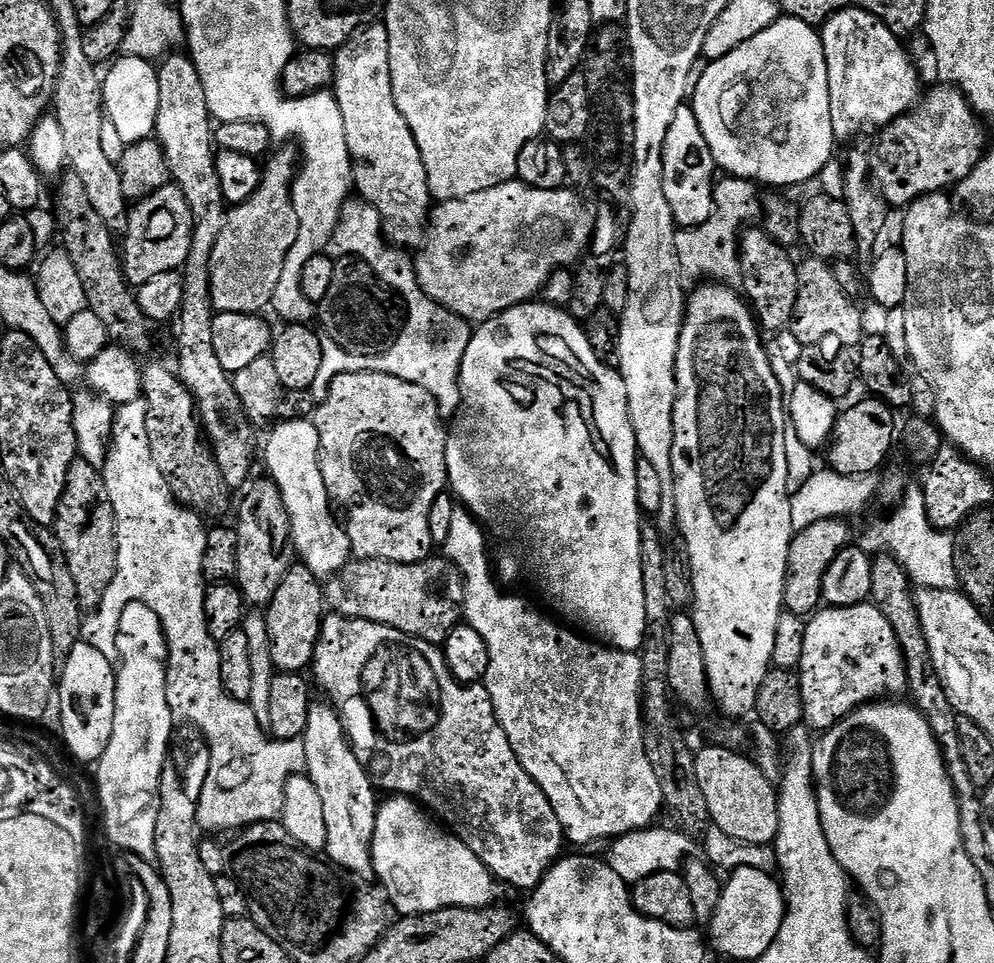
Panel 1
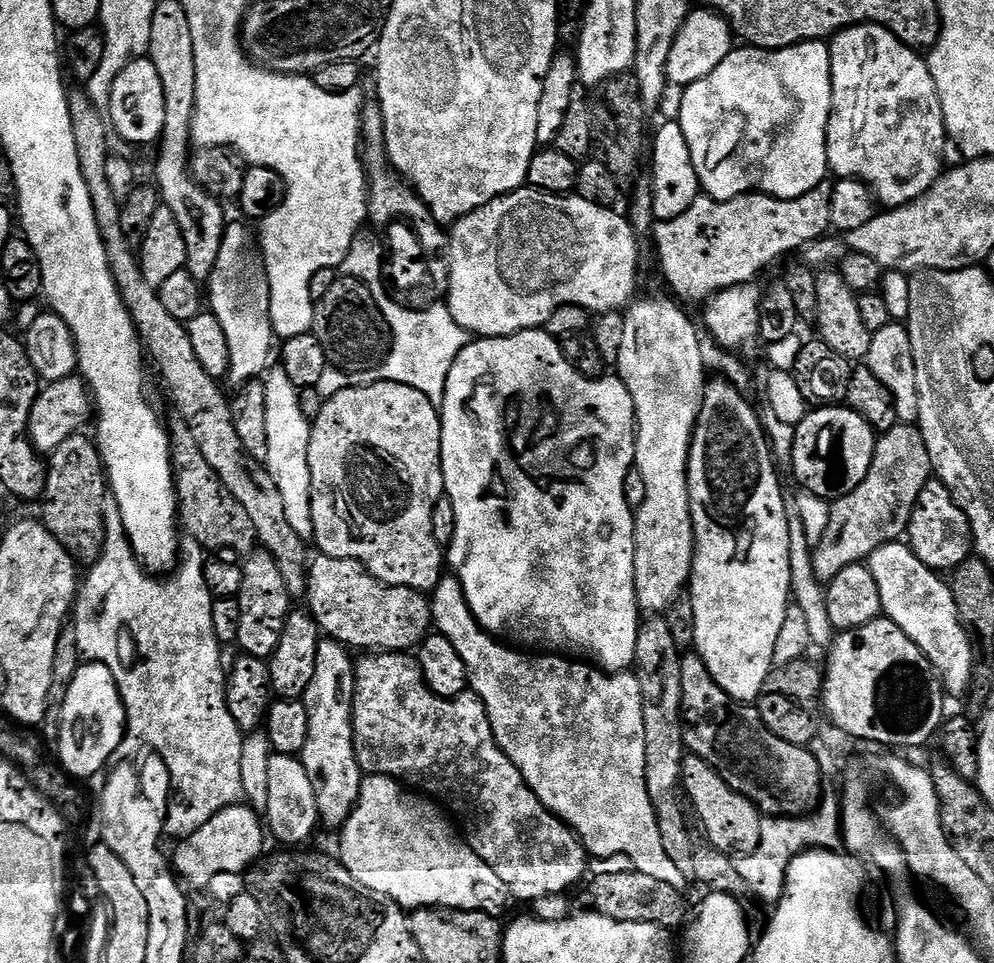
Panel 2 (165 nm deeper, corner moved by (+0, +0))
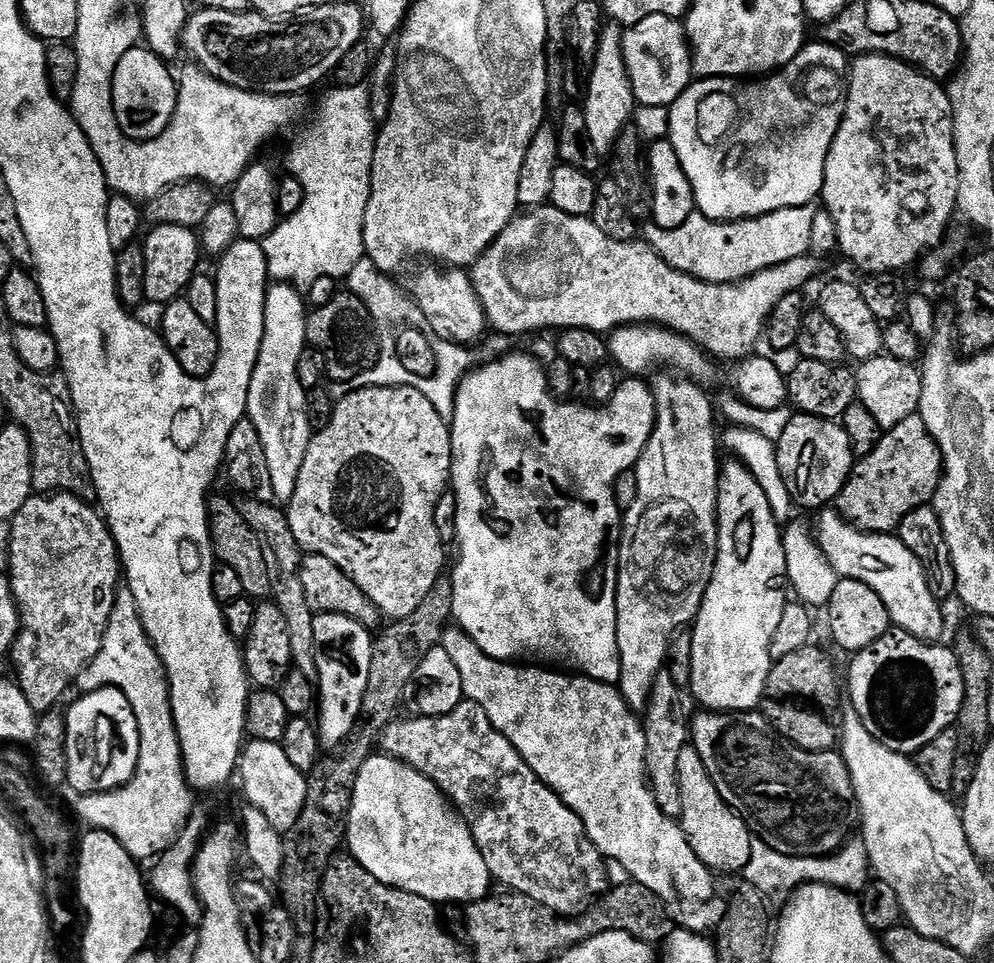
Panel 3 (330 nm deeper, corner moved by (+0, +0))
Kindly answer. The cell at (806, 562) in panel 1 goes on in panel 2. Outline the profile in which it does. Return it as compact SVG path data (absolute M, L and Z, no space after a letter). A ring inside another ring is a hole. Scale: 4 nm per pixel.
M897 422L890 431L883 433L877 439L874 458L864 481L854 486L850 494L831 501L829 521L826 522L821 540L812 548L816 577L821 582L833 580L838 574L842 574L842 570L846 570L846 566L865 563L868 557L874 554L874 550L878 550L883 544L899 541L907 533L914 506L918 502L918 494L922 494L922 486L926 486L926 482L933 479L933 476L930 450L926 450L926 442L916 424Z

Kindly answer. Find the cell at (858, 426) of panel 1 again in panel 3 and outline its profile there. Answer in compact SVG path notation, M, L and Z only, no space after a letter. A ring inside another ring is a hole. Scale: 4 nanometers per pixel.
M792 415L790 426L786 426L782 438L775 441L775 448L781 480L793 501L799 507L801 504L815 510L831 505L838 494L842 494L842 486L846 486L852 466L858 459L843 423L824 420L820 416Z

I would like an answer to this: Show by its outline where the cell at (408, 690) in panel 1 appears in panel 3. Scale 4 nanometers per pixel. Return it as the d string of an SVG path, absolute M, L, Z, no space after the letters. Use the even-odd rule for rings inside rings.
M465 699L464 703L459 704L456 711L446 714L445 716L412 716L403 720L397 718L388 725L382 734L382 748L389 756L393 756L395 760L400 760L404 764L408 764L414 770L421 772L426 778L430 778L430 782L434 782L439 786L440 791L448 797L453 808L459 815L464 817L468 827L472 830L472 837L478 846L478 850L482 854L482 858L486 858L486 866L490 870L493 881L497 885L503 886L505 889L513 892L521 892L522 895L530 897L534 902L538 902L542 906L546 906L555 912L558 916L567 916L569 918L577 915L585 906L592 903L593 900L604 895L610 887L605 861L602 859L600 851L594 846L594 842L586 834L584 824L580 820L578 814L570 811L565 804L560 801L560 796L556 792L552 792L547 786L537 778L534 770L530 770L530 766L526 766L524 759L518 754L518 750L514 750L514 746L510 741L498 731L490 722L490 718L486 718L486 710L482 710L482 706L478 706L473 700Z

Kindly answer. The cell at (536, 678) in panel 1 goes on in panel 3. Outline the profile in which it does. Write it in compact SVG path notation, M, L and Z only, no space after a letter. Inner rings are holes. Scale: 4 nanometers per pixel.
M458 626L444 629L442 646L446 654L454 658L454 666L458 666L465 697L486 710L486 718L490 718L493 726L512 743L514 750L518 750L526 766L534 770L548 789L560 796L560 801L571 812L580 816L586 834L600 851L601 857L622 862L635 883L654 890L654 894L658 894L666 906L673 925L701 934L707 933L707 928L712 930L719 926L725 911L724 899L718 894L717 877L711 868L701 862L698 854L690 850L679 823L658 810L658 802L654 802L654 794L648 786L648 774L644 771L644 725L641 717L625 702L619 687L564 670L495 660L487 656Z

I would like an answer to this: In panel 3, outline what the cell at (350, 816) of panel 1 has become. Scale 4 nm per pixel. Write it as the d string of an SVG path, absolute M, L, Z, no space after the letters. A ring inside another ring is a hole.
M321 612L314 618L314 662L320 675L318 681L318 727L320 746L334 750L356 729L356 719L362 710L366 682L370 678L373 633L362 622L346 618L346 614Z

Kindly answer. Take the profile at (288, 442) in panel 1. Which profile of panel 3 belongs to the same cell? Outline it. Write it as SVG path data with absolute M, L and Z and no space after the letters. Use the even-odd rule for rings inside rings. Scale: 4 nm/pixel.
M283 282L273 283L269 287L262 350L258 350L254 378L250 378L246 416L254 422L258 438L262 438L266 463L270 469L270 482L274 486L276 500L280 502L294 498L298 470L302 470L302 458L306 458L308 443L314 435L307 422L306 391L298 380L298 362L308 344L309 311L301 289Z

